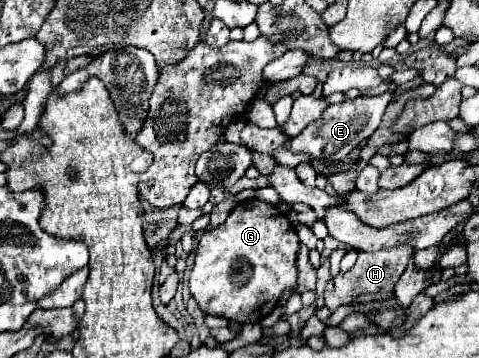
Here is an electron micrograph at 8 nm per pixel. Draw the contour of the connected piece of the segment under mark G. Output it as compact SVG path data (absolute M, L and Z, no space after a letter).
M258 198L240 202L222 226L202 234L196 250L196 264L190 272L190 282L188 282L190 294L198 302L204 314L222 316L238 324L248 324L248 322L256 324L276 308L284 290L296 288L298 248L300 248L300 240L284 212Z

